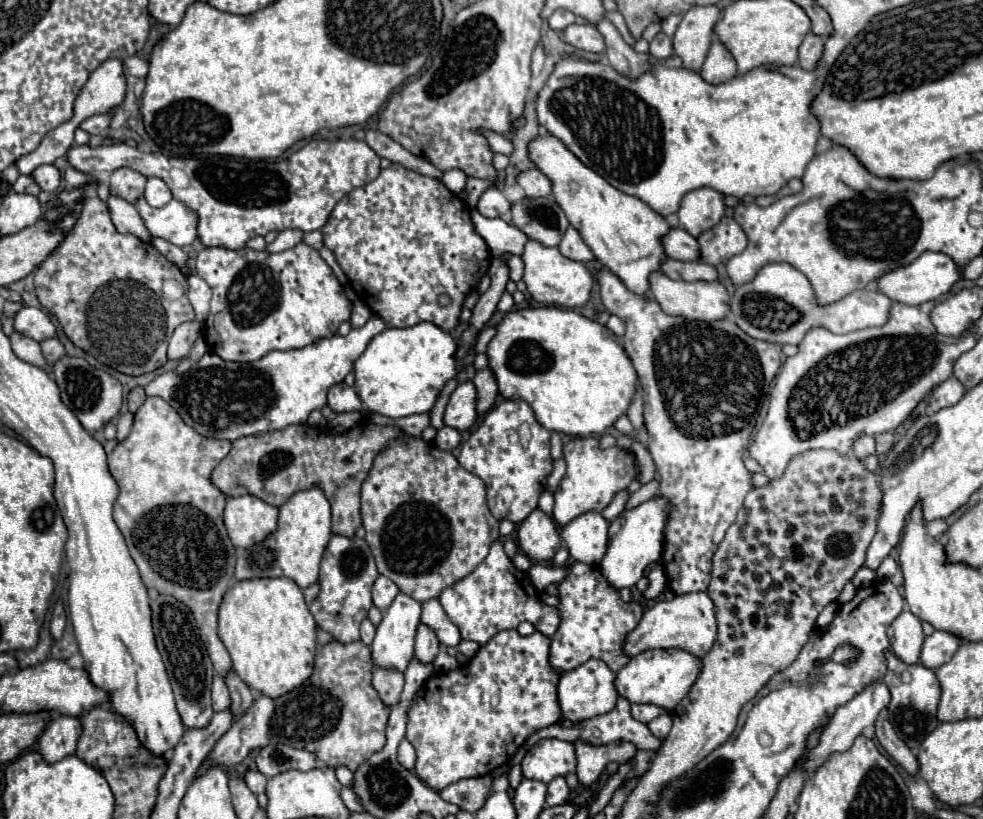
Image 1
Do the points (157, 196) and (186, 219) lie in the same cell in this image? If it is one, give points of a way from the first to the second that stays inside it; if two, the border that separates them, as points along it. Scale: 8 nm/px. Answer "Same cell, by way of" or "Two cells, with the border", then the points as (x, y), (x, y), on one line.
Two cells, with the border (143, 197), (145, 197), (152, 208), (163, 208), (173, 199)

